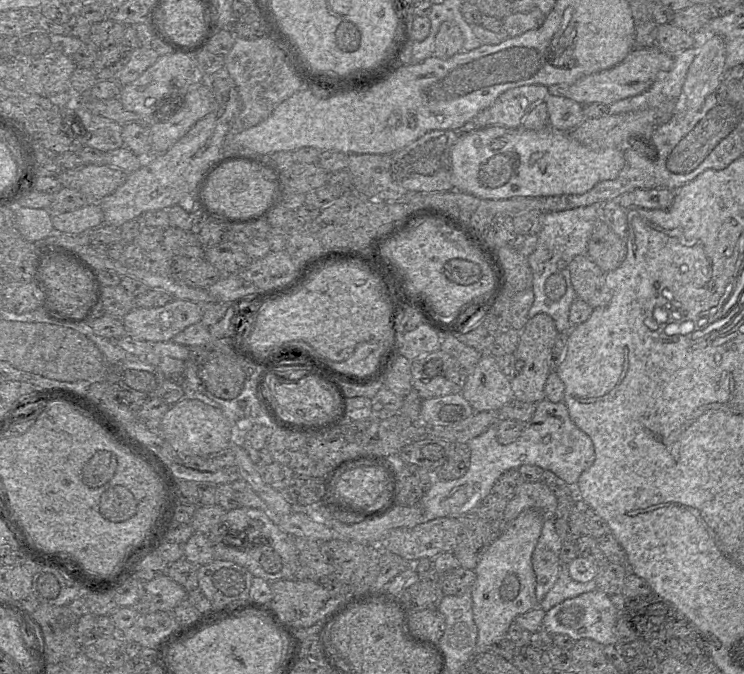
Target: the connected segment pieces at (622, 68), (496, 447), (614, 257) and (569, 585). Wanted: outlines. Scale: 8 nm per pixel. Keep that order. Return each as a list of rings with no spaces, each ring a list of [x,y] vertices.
[[[634,47],[619,64],[610,69],[583,76],[572,84],[555,84],[547,88],[549,94],[563,96],[580,104],[610,105],[646,91],[658,77],[672,69],[673,63],[673,55],[656,47]]]
[[[544,399],[537,403],[532,419],[524,424],[523,433],[510,444],[499,443],[497,432],[498,423],[493,423],[482,434],[468,442],[470,464],[462,477],[448,481],[435,479],[419,501],[423,512],[422,522],[441,517],[462,519],[468,514],[476,513],[476,508],[483,499],[493,492],[497,479],[510,469],[537,465],[545,471],[552,471],[575,489],[582,472],[595,461],[593,441],[574,424],[563,401],[552,403]]]
[[[603,221],[594,224],[586,255],[604,272],[621,266],[627,254],[625,241]]]
[[[561,565],[559,577],[539,606],[546,612],[560,602],[598,589],[596,581],[578,582],[570,576],[568,565]]]

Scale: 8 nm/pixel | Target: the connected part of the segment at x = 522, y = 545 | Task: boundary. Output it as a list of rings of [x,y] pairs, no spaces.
[[[534,509],[522,511],[515,519],[508,521],[508,527],[504,534],[490,544],[477,564],[474,570],[476,580],[471,591],[474,621],[478,628],[476,654],[491,651],[491,645],[501,637],[507,636],[509,627],[519,615],[537,607],[536,575],[532,555],[541,535],[543,522],[544,519],[538,511]]]

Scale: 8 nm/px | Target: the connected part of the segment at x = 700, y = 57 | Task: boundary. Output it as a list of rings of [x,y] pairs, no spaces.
[[[715,35],[699,41],[679,95],[675,113],[700,110],[707,96],[720,85],[725,72],[726,47],[722,37]]]

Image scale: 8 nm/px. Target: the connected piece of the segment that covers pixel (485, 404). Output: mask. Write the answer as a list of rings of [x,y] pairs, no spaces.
[[[488,353],[468,371],[461,394],[474,412],[497,412],[513,398],[511,381],[501,372],[498,361]]]

